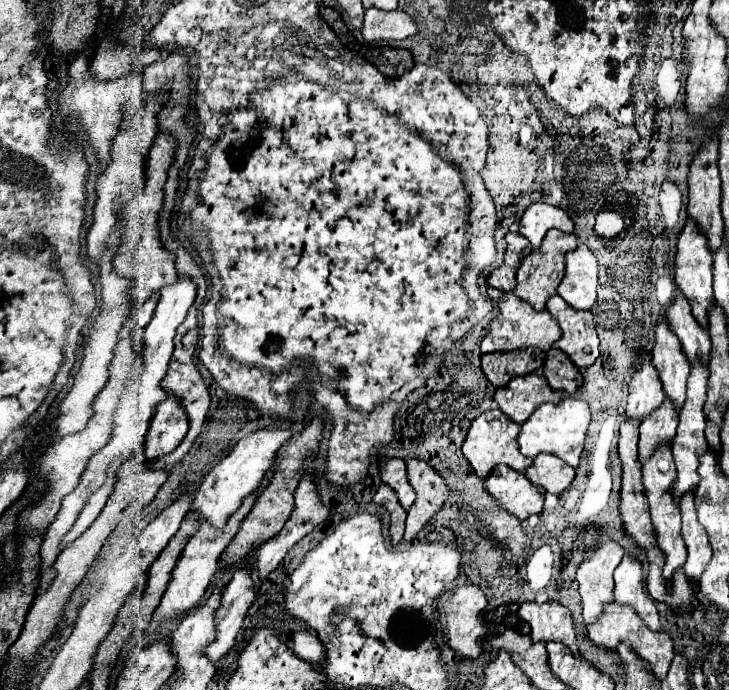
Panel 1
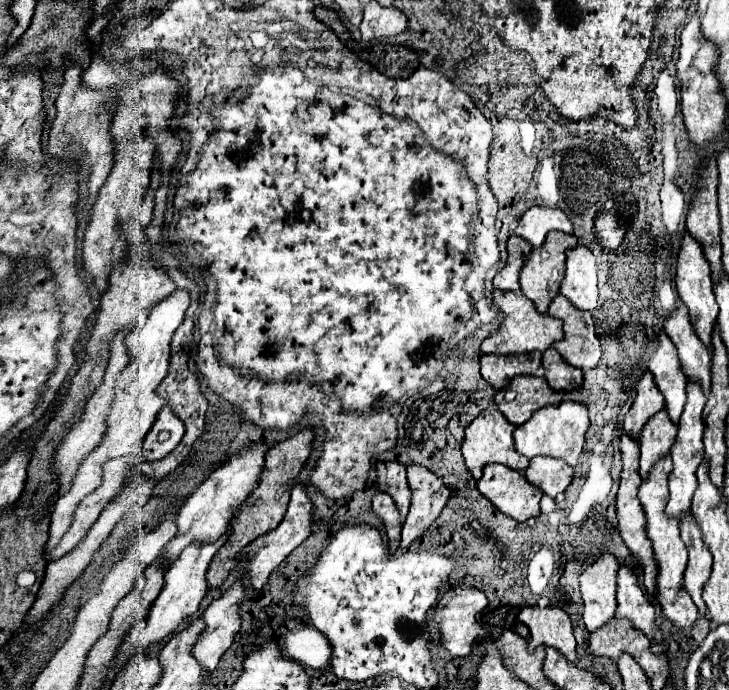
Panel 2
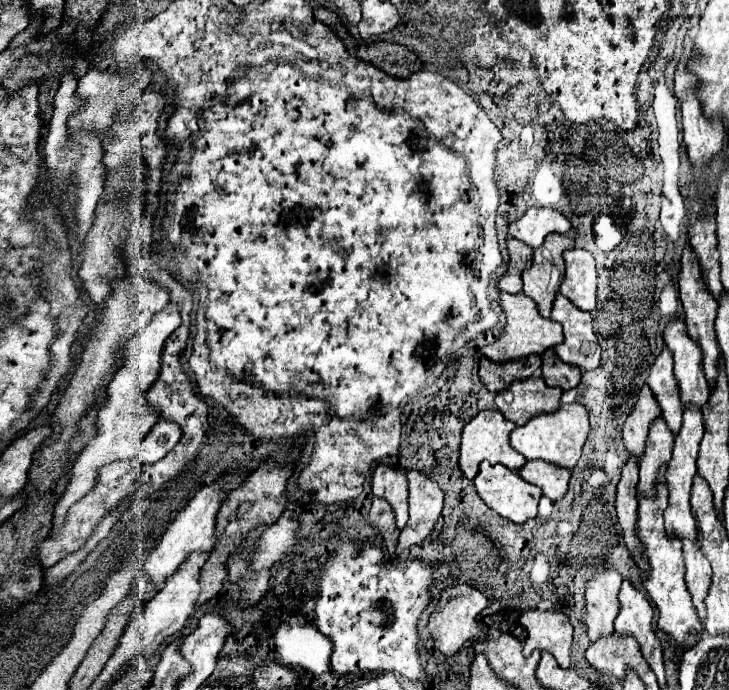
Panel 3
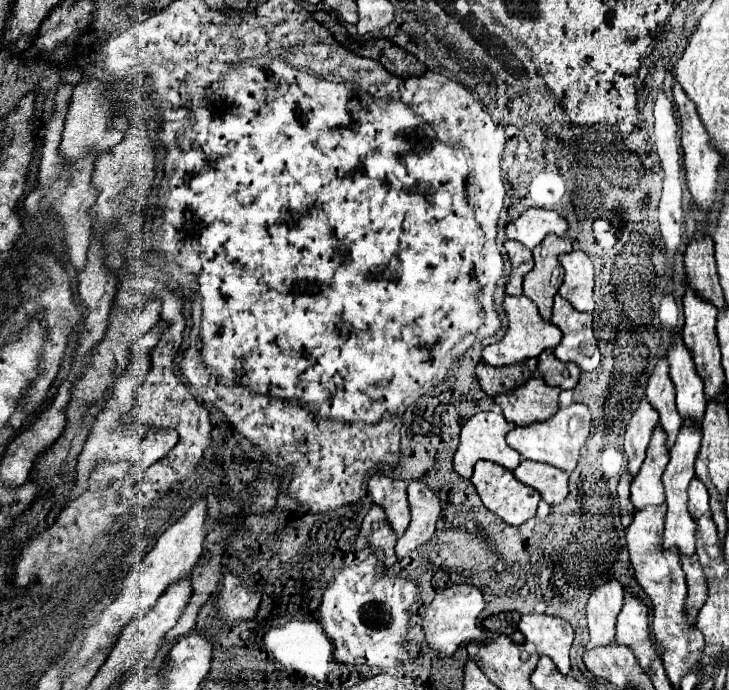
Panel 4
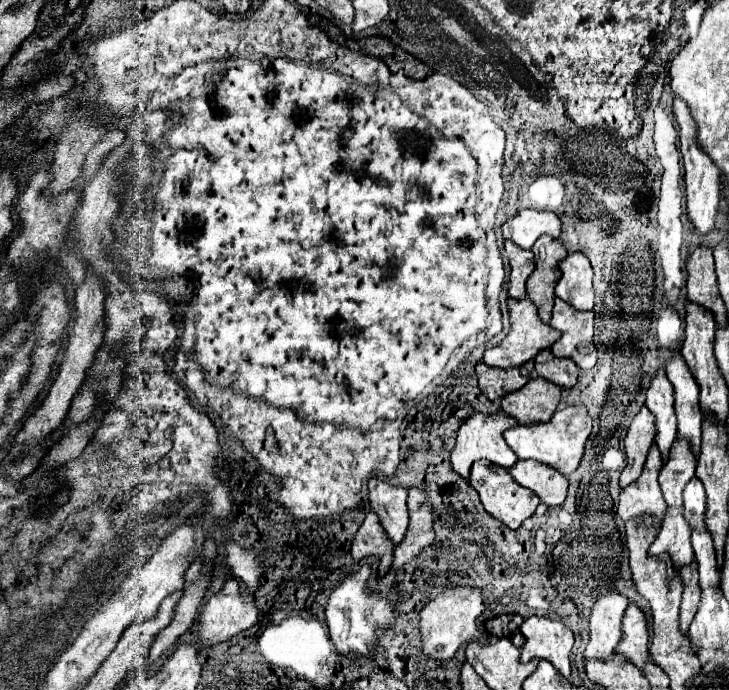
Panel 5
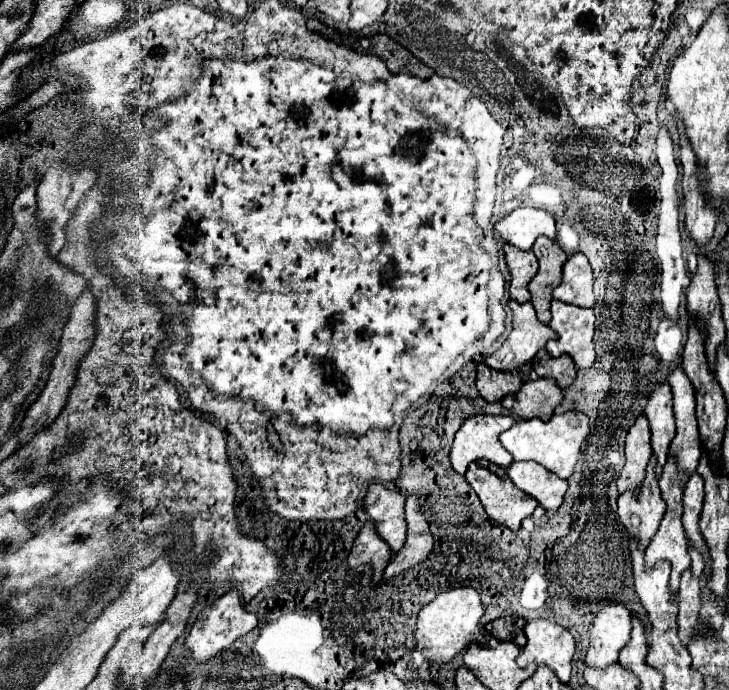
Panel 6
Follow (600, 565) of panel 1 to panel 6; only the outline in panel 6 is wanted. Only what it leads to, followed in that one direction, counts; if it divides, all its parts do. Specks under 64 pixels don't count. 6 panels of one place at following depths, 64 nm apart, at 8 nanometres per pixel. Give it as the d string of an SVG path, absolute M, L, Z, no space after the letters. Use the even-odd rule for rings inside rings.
M606 604L594 620L590 632L590 646L586 652L588 668L608 668L618 662L620 650L628 644L632 634L630 612L620 604Z

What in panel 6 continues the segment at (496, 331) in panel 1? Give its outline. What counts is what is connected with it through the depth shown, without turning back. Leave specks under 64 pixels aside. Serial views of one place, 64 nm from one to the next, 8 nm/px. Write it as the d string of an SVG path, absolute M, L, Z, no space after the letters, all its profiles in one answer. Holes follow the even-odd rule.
M510 300L508 306L514 312L514 328L500 350L486 358L490 368L504 372L524 366L536 356L538 350L546 346L548 340L556 338L554 330L536 318L534 306L530 302L518 304L516 300Z

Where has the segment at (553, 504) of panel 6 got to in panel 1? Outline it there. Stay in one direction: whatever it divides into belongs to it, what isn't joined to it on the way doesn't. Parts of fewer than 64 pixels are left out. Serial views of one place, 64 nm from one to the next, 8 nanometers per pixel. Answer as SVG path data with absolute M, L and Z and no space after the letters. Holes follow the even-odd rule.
M538 454L532 462L532 466L526 470L526 478L532 484L542 486L546 492L558 496L572 484L574 468L556 456Z

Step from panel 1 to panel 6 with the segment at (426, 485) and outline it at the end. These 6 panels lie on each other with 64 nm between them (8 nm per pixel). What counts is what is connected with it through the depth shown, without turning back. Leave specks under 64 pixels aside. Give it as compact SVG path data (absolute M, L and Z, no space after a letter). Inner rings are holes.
M408 496L406 498L406 522L408 522L406 544L402 546L402 550L386 566L384 580L412 570L414 566L424 562L428 558L428 554L432 552L434 540L432 540L428 522L420 512L418 496Z

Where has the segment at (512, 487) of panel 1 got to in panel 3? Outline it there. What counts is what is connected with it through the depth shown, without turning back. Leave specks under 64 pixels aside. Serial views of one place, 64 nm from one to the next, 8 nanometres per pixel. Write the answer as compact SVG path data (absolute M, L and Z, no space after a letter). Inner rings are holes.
M484 460L480 464L478 476L474 478L474 484L476 484L476 490L478 490L480 498L486 502L486 506L496 510L500 516L512 520L514 524L524 524L526 520L536 518L536 514L538 514L538 500L542 496L540 488L524 482L516 472L508 470L506 466L490 464L490 462Z

